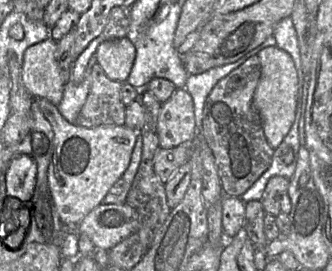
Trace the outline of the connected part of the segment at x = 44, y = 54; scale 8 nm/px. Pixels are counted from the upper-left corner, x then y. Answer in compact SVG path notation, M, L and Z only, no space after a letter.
M48 37L28 47L23 56L22 80L32 97L42 97L54 105L63 98L65 84L57 60L57 41Z

